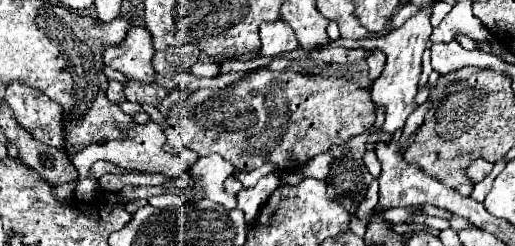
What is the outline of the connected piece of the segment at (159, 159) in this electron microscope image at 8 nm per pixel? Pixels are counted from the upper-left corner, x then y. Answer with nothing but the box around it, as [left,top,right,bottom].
[72,122,194,201]

